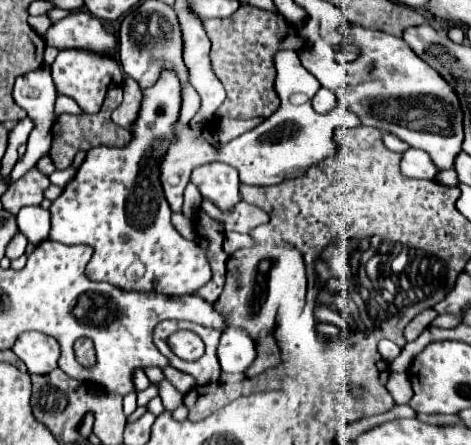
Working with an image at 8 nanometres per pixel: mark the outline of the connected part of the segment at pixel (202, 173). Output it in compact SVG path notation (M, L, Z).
M209 163L197 167L191 173L191 183L197 185L201 195L217 205L223 213L229 213L241 201L237 169L225 163Z

